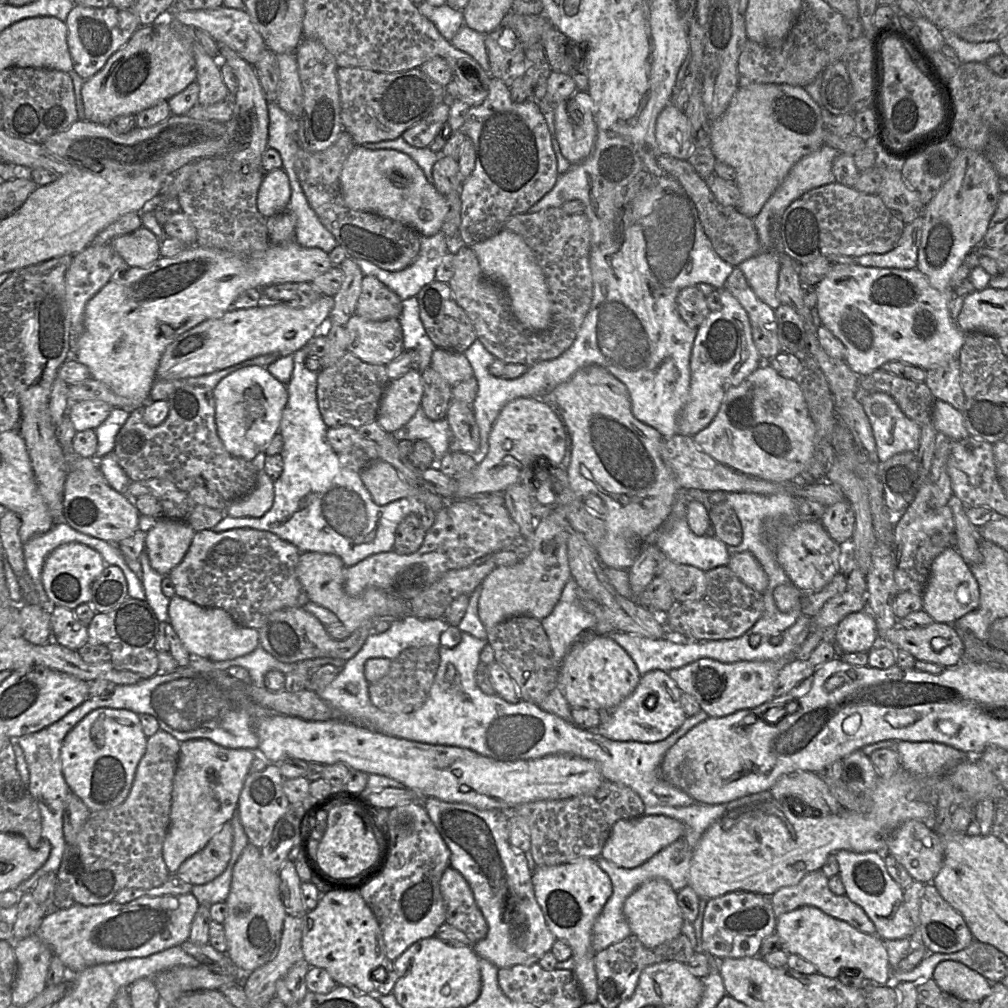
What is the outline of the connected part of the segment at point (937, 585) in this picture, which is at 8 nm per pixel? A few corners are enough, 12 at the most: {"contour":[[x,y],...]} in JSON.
{"contour":[[956,548],[931,564],[922,609],[952,624],[978,606],[978,582]]}

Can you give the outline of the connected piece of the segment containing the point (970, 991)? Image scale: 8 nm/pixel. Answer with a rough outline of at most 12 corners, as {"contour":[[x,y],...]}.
{"contour":[[954,961],[941,962],[933,980],[960,1001],[981,1002],[993,987]]}

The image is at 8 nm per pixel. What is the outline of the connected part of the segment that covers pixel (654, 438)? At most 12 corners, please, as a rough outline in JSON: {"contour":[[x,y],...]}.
{"contour":[[597,365],[540,399],[566,469],[606,505],[596,549],[629,569],[681,490],[664,437]]}

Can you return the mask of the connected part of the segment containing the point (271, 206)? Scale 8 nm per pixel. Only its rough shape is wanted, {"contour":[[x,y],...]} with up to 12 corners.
{"contour":[[283,168],[265,173],[257,195],[266,218],[287,210],[291,187]]}

